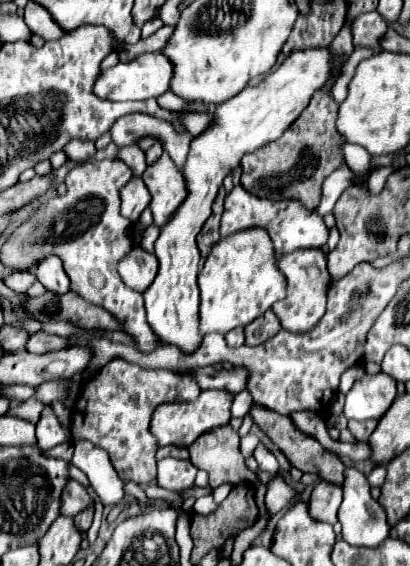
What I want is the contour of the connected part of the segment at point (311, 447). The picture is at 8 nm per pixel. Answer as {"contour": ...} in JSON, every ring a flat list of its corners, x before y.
{"contour":[[251,407,249,413,251,413,255,425,257,425,263,433,267,433,267,437,283,451,283,455,289,459,289,463,291,463,293,467,301,469,303,473,317,473,319,479,343,487,343,481,345,481,345,465,341,463,341,459,339,459,335,453,323,449,311,435,299,431,289,417,275,415,273,411,263,411,263,407]]}

